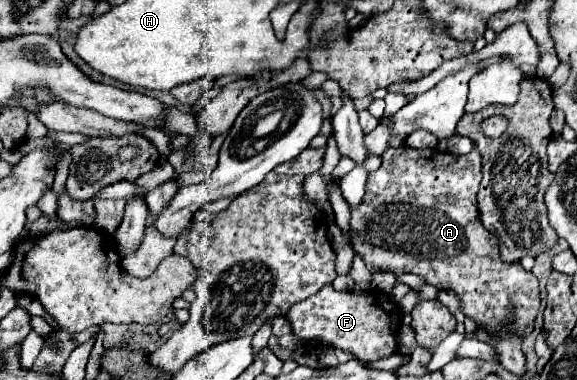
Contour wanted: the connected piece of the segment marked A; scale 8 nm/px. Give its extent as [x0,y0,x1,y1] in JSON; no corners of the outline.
[351,145,539,337]

